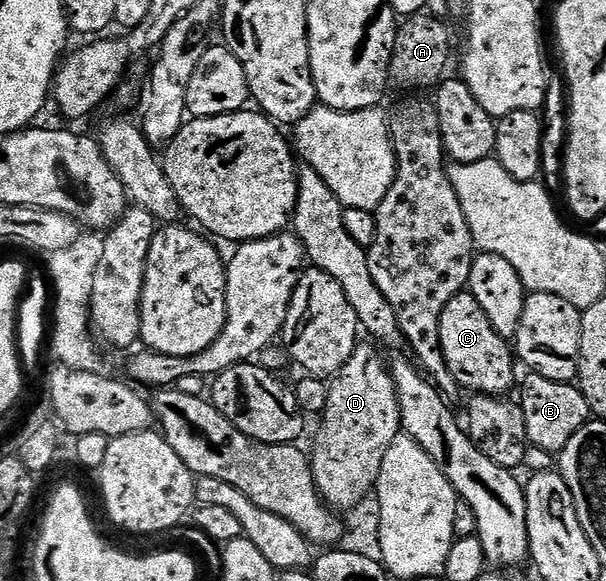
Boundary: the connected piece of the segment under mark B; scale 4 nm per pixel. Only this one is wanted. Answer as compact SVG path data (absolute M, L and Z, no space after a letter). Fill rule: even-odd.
M531 373L525 376L518 387L518 402L526 417L528 442L538 449L559 453L566 449L566 441L570 441L570 437L574 437L574 433L578 433L578 429L582 429L589 422L590 412L586 397L580 392L579 386L572 383L550 381L550 377Z

